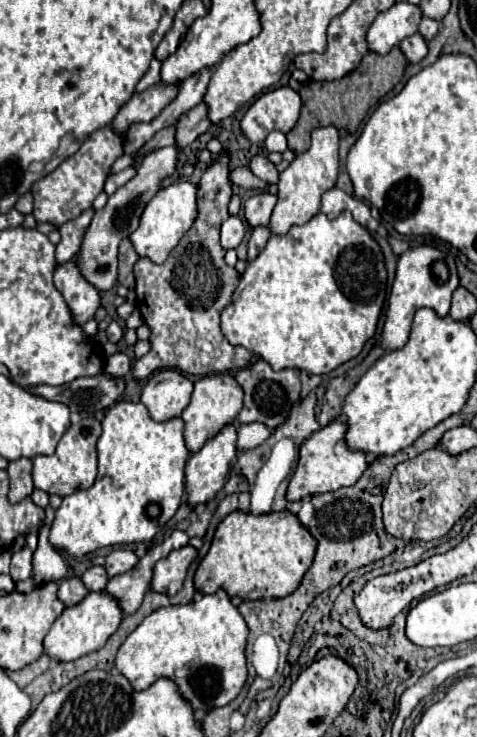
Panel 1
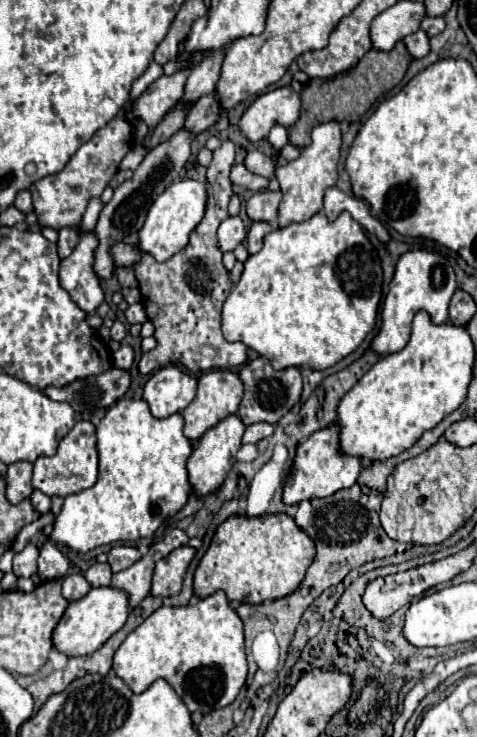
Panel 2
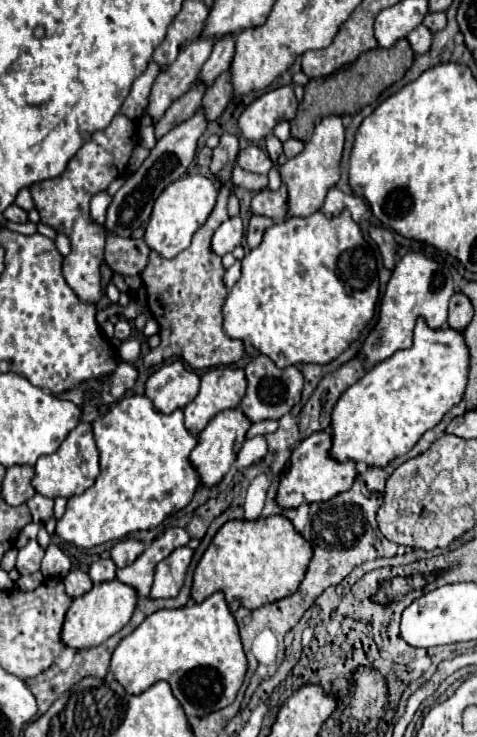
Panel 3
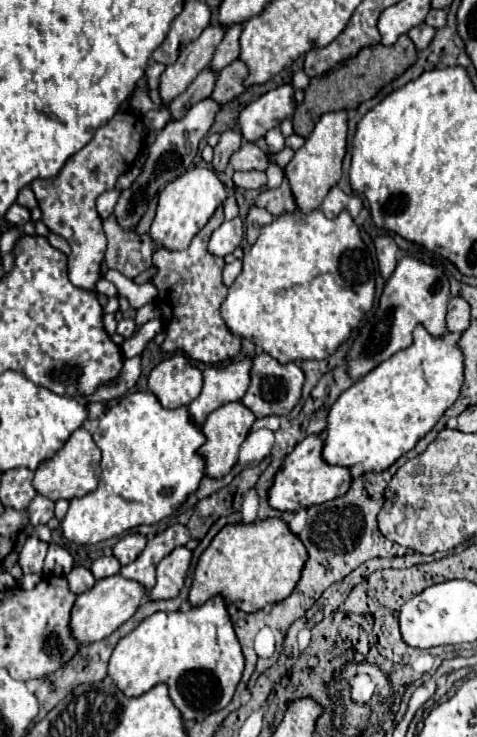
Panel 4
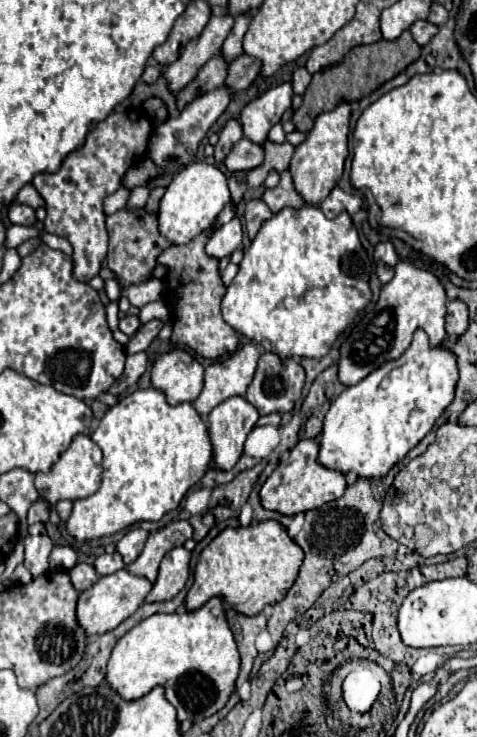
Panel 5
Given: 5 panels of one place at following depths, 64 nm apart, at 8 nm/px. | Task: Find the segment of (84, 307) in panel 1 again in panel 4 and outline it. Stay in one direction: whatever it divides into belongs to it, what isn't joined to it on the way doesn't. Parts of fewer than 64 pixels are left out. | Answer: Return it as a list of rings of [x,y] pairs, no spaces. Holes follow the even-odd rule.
[[[118,112],[106,126],[94,132],[92,140],[64,164],[56,178],[34,180],[30,184],[42,210],[42,222],[50,228],[52,234],[66,238],[72,248],[68,256],[68,278],[76,288],[96,292],[100,264],[106,252],[106,236],[102,230],[102,220],[96,212],[96,198],[102,192],[112,190],[116,178],[130,168],[142,150],[142,130],[144,124],[138,116],[130,112]]]

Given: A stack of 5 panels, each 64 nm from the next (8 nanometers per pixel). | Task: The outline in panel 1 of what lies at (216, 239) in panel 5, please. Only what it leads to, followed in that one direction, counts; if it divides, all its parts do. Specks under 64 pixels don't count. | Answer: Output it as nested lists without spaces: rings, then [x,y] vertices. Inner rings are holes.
[[[230,216],[224,224],[222,224],[222,248],[230,250],[236,248],[244,238],[244,224],[238,216]]]

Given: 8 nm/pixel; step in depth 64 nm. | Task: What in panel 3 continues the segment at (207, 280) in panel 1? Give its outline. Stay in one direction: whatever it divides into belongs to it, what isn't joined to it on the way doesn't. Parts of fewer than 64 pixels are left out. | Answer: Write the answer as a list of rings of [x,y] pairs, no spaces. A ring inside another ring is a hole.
[[[224,132],[220,136],[218,148],[214,148],[210,172],[218,178],[218,200],[214,210],[210,212],[204,226],[196,230],[192,236],[192,244],[180,252],[176,258],[164,260],[156,252],[150,252],[148,266],[140,272],[140,278],[144,282],[146,294],[148,294],[148,310],[152,318],[160,326],[160,346],[150,350],[144,356],[144,366],[152,368],[156,364],[162,364],[170,358],[184,360],[194,370],[206,370],[212,366],[228,366],[236,364],[244,354],[244,344],[238,340],[232,340],[222,330],[222,304],[226,300],[226,284],[224,284],[224,266],[222,258],[216,256],[210,248],[210,240],[214,236],[214,230],[228,218],[226,202],[230,192],[230,170],[238,156],[238,138],[234,134]]]

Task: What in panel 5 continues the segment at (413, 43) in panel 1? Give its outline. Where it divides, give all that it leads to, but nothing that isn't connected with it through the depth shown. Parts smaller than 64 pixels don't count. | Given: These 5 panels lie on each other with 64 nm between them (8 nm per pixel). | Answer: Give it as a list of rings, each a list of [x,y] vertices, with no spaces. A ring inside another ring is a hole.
[[[418,20],[418,22],[414,22],[412,28],[410,28],[410,34],[412,34],[412,38],[418,42],[418,46],[428,44],[436,32],[438,32],[438,26],[434,26],[434,24],[426,22],[426,20]]]

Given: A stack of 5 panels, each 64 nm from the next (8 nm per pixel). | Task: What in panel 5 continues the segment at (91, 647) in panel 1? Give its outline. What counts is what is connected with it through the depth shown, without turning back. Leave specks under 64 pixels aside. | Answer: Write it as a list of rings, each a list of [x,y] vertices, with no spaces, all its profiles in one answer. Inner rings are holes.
[[[124,568],[114,572],[114,574],[102,576],[92,588],[88,588],[88,590],[84,590],[80,594],[78,606],[76,606],[76,620],[84,628],[86,636],[110,632],[120,622],[124,622],[128,616],[132,616],[138,610],[138,606],[144,602],[144,598],[150,592],[150,588],[152,588],[152,582],[148,582],[146,578],[132,576]]]

